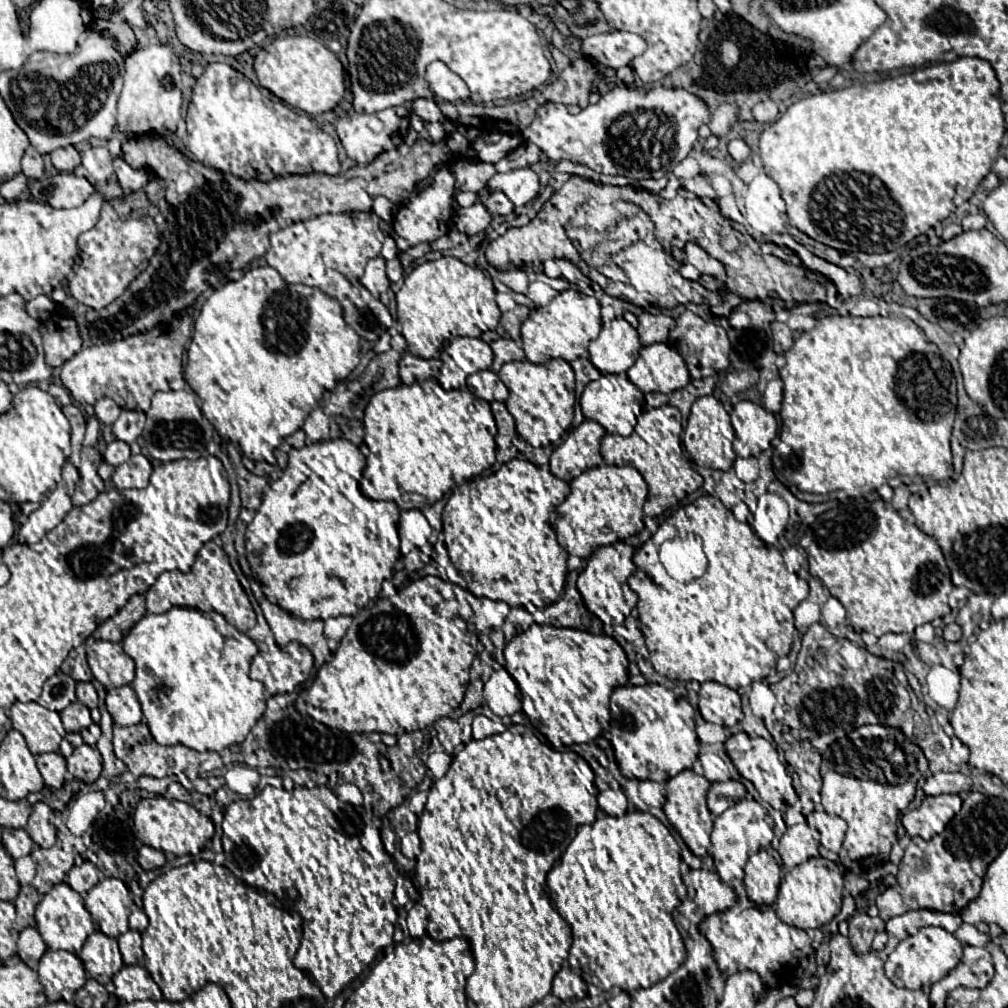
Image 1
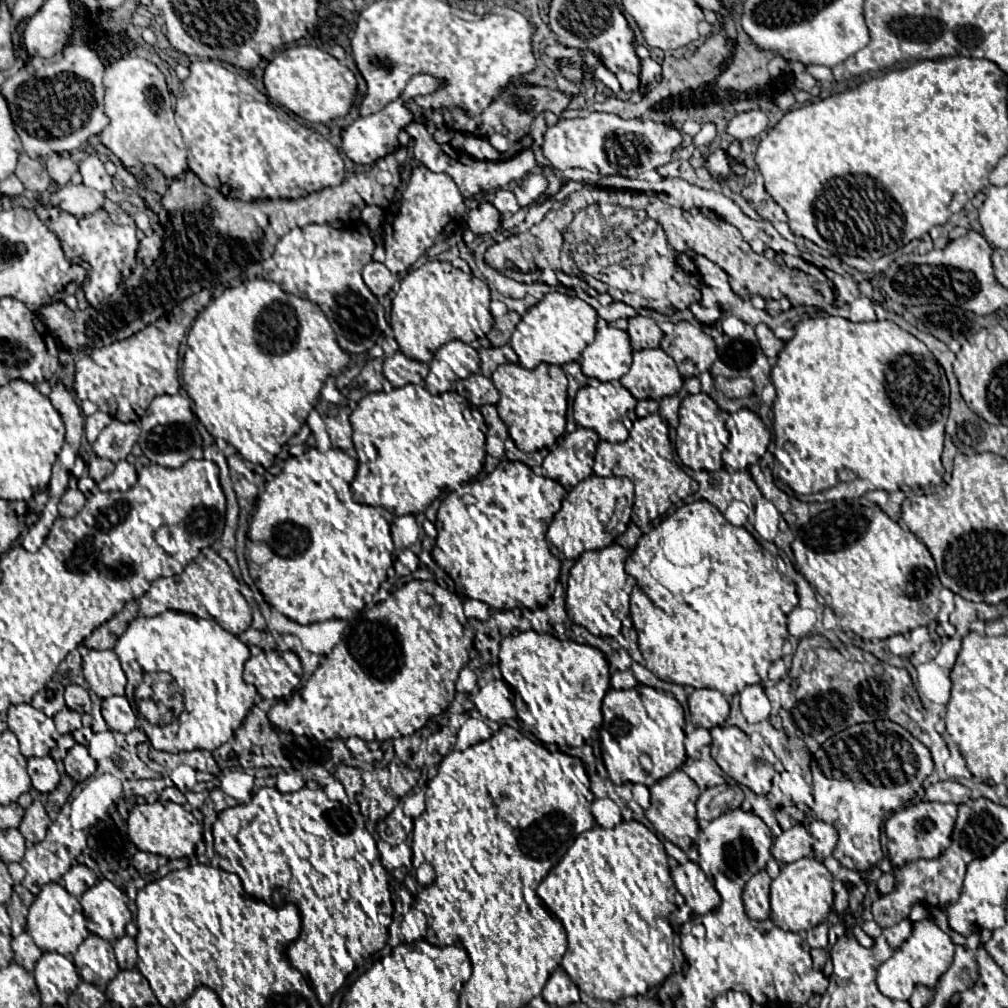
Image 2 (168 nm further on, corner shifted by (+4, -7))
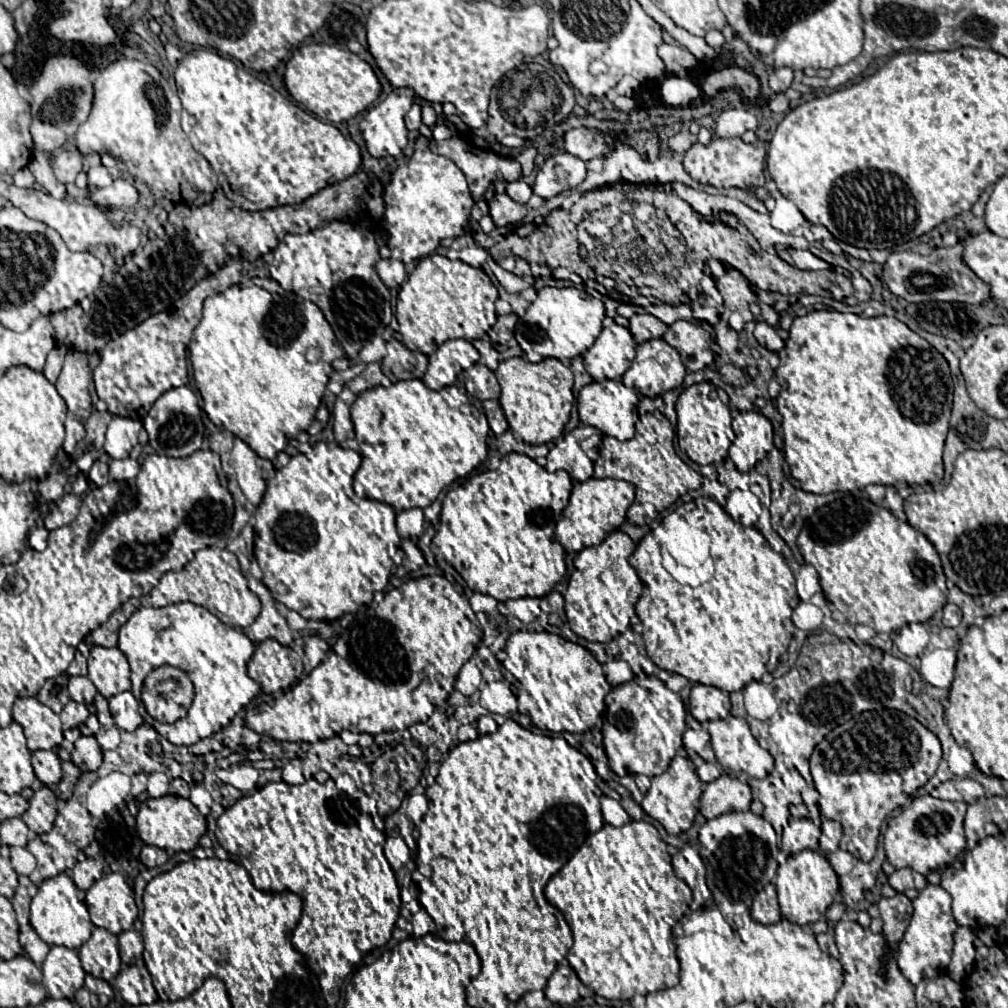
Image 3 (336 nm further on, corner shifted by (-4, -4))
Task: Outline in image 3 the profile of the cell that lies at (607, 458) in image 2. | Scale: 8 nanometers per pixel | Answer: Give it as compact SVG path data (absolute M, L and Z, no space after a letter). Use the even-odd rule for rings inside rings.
M659 411L640 416L635 425L636 435L630 441L618 441L604 437L600 445L600 457L595 466L604 469L606 477L624 479L636 487L636 499L626 513L626 521L632 525L650 525L662 511L666 511L678 497L702 487L702 475L690 469L676 455L673 439L675 429Z

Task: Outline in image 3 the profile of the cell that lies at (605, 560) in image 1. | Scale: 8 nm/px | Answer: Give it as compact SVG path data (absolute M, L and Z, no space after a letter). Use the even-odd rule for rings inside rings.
M616 529L608 533L600 545L586 547L576 555L574 573L570 575L570 583L564 595L564 607L568 625L578 637L586 641L608 643L606 631L610 631L612 639L628 630L626 623L630 623L630 617L634 615L632 610L635 610L636 601L644 589L634 567L628 563L634 549L634 541L624 531Z

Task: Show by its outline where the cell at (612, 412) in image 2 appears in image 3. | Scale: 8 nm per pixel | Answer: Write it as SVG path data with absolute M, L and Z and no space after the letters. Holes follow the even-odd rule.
M608 379L602 383L592 381L590 385L582 387L582 391L578 393L578 413L580 413L580 421L584 425L596 427L600 429L604 435L616 437L620 441L628 441L634 437L634 423L638 419L638 393L634 389L624 387L622 381L616 379Z

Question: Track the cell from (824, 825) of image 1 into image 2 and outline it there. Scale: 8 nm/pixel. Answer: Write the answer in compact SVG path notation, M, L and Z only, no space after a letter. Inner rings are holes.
M814 820L809 824L808 830L817 841L813 845L815 858L819 861L824 861L832 855L838 842L836 829L830 824Z

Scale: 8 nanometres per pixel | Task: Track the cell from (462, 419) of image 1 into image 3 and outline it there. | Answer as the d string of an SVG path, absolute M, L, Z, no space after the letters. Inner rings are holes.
M420 379L398 381L398 383L392 383L392 385L388 385L388 387L378 385L378 387L374 387L374 389L362 391L362 393L356 397L356 401L354 401L352 407L350 407L350 417L352 417L356 441L358 441L360 453L362 453L362 465L360 465L360 469L356 471L353 477L344 475L346 479L352 479L352 495L356 495L358 499L376 499L376 501L388 503L388 505L392 505L396 511L404 511L404 509L410 509L410 507L428 507L428 505L438 497L438 493L440 493L444 487L448 487L448 485L450 485L452 481L456 481L458 477L464 477L464 475L468 475L470 471L474 471L474 469L476 469L484 459L487 459L488 456L489 446L487 440L490 427L487 417L482 411L479 411L470 403L466 392L458 386L448 386L440 391L434 391L428 389ZM474 421L480 421L480 423L484 425L484 429L476 429L476 427L472 425Z

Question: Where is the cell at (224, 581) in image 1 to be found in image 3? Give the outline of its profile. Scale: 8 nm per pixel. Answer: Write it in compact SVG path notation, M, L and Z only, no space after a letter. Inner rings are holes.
M218 547L202 549L182 571L166 573L160 579L160 583L150 591L150 597L146 595L146 599L150 599L152 607L166 607L180 601L192 601L200 607L206 607L222 623L238 629L248 627L260 613L260 599L248 589L246 577L240 571L236 555Z

